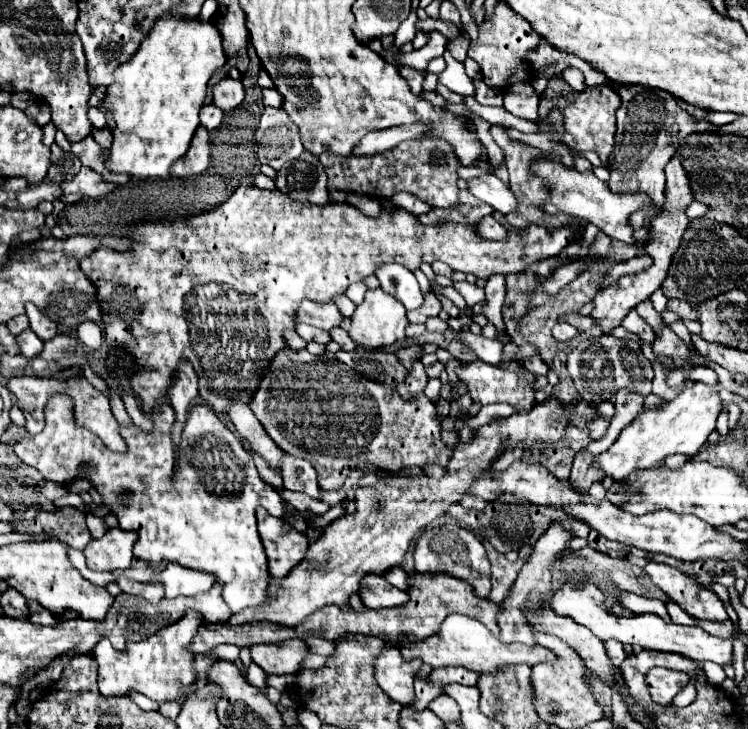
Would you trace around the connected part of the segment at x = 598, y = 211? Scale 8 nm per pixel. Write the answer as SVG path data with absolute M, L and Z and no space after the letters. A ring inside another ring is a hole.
M540 156L532 162L532 174L546 180L550 188L550 198L542 204L544 212L554 214L554 212L564 212L574 216L580 224L594 224L598 226L604 234L608 234L612 240L620 240L624 244L636 244L634 240L634 230L630 228L630 216L638 212L640 208L652 204L646 194L614 194L610 192L608 184L598 180L592 172L578 172L576 168L558 164L546 156Z

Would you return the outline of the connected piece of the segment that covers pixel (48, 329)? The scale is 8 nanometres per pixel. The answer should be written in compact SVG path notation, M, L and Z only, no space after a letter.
M32 302L26 304L26 316L30 320L30 330L40 338L40 340L52 340L58 334L58 326L46 318L44 314L40 314L40 310L36 310L36 306L32 306Z

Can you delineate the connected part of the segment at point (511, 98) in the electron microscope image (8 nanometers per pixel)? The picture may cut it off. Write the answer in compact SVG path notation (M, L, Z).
M516 82L504 92L504 108L520 118L538 120L538 94L534 92L530 82Z

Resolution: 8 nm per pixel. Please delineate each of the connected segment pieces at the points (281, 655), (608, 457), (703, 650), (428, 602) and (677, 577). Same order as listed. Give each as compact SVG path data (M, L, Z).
M300 638L284 640L278 644L256 644L250 648L250 658L266 674L296 674L302 658L308 654Z
M690 382L688 388L684 388L674 400L662 402L660 406L650 410L642 410L638 418L622 430L618 440L596 458L596 462L606 474L614 476L614 480L622 480L638 468L662 466L662 460L670 454L694 456L706 442L710 432L716 430L716 420L722 408L724 402L712 386L702 382Z
M564 584L558 592L554 592L550 600L552 608L560 616L570 616L578 624L586 626L592 630L600 640L618 640L622 644L632 644L636 648L646 648L646 650L658 650L658 652L672 652L686 656L690 660L696 660L698 664L712 660L720 666L732 664L732 640L720 640L702 630L700 626L680 626L680 624L666 624L662 618L656 614L636 614L634 618L618 618L606 608L606 596L592 584L584 584L582 588L572 588L570 584Z
M410 572L408 574L408 602L404 604L408 618L420 618L422 622L436 622L442 624L446 616L460 612L466 614L470 618L476 618L478 622L482 622L492 634L498 634L498 624L496 624L496 614L498 614L498 606L490 600L478 598L472 592L472 586L464 580L458 580L454 576L448 574L422 574L422 572Z
M648 562L644 566L646 574L652 578L652 582L664 590L686 614L690 614L696 620L728 620L726 608L722 600L706 590L694 584L692 578L688 578L678 568L672 568L668 564Z

